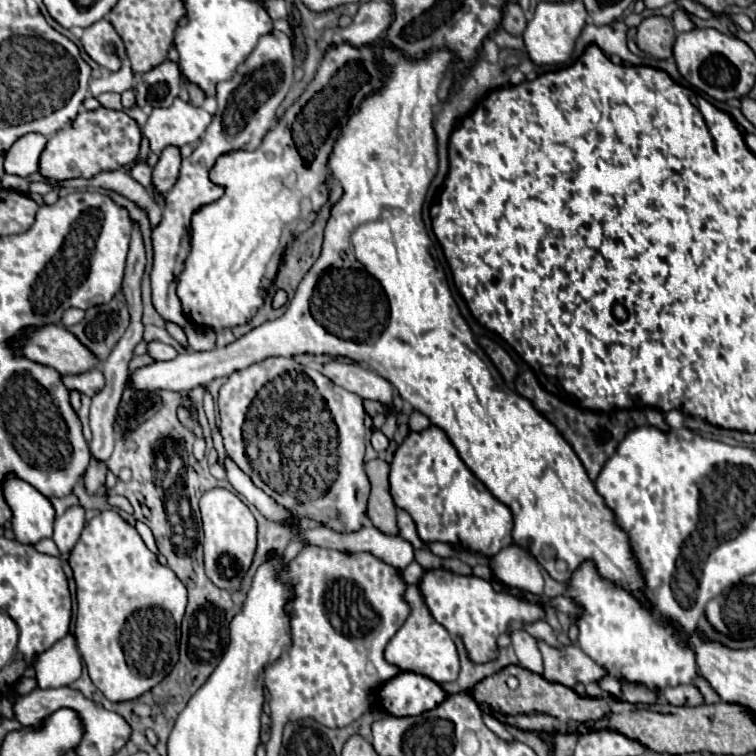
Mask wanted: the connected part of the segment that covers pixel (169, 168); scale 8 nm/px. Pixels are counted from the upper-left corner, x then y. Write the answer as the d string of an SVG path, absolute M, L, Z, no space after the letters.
M167 146L157 162L157 166L153 168L153 184L157 192L167 194L177 178L179 178L179 170L181 170L181 150L177 146Z

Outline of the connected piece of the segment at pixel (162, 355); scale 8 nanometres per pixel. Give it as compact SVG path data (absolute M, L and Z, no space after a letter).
M149 342L149 356L153 356L155 360L173 360L177 358L177 350L163 342Z

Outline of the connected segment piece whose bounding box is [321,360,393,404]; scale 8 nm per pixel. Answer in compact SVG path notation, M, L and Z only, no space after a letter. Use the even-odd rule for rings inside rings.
M329 360L321 366L321 374L325 374L329 380L333 380L337 386L343 386L345 390L367 398L377 400L383 404L393 402L393 388L391 384L381 378L377 372L357 364L357 362L339 362Z

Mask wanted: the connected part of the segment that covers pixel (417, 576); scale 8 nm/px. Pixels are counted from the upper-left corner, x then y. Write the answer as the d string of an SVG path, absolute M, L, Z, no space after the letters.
M411 562L411 564L401 572L401 576L403 576L405 584L417 584L417 582L421 580L423 572L425 572L425 570L423 570L417 562Z

